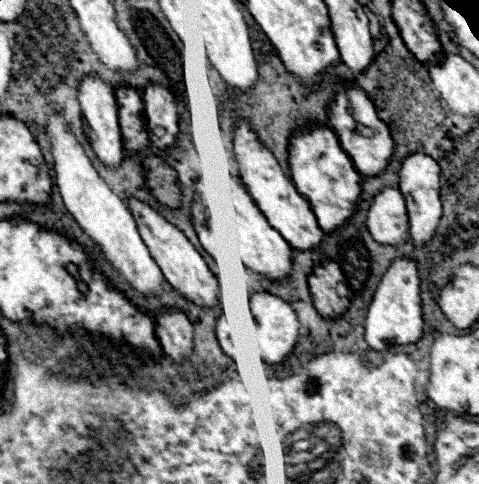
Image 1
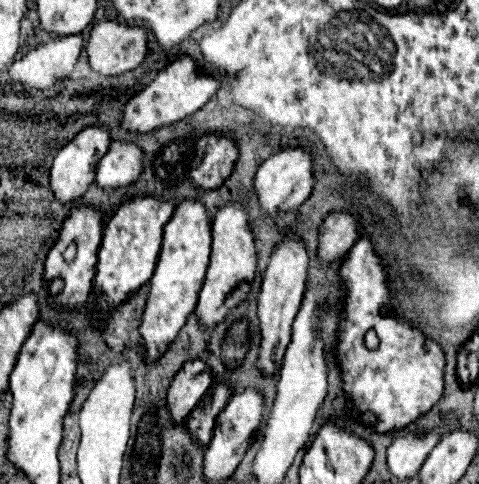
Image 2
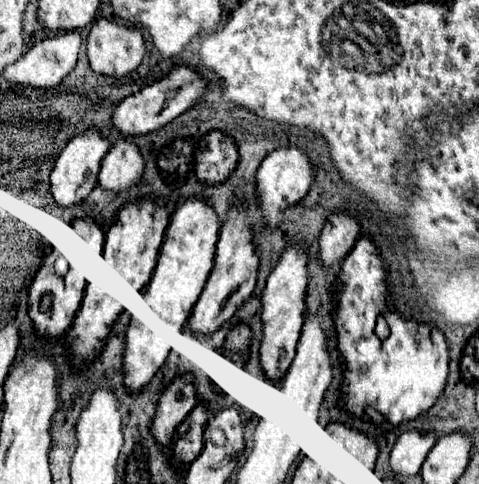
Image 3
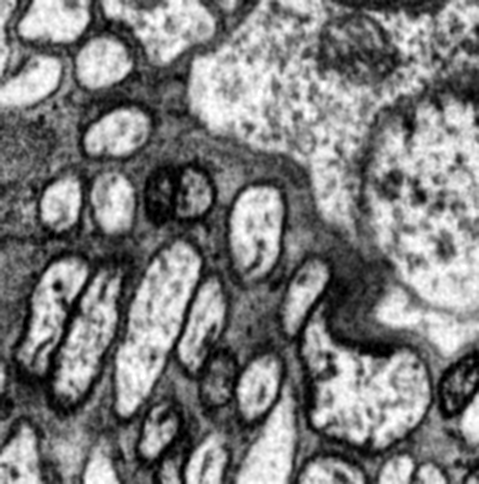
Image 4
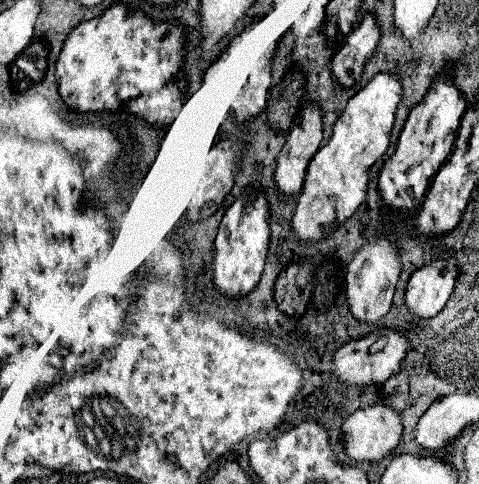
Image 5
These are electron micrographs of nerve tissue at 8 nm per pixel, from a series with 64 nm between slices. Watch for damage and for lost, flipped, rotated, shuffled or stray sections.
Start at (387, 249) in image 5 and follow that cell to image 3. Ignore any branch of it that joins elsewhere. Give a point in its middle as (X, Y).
(122, 168)

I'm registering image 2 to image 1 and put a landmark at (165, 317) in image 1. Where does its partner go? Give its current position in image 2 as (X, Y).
(342, 240)

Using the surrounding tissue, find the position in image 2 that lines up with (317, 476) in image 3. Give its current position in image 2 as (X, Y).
(324, 465)

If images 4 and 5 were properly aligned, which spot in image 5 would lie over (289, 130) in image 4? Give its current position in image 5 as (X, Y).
(187, 354)

